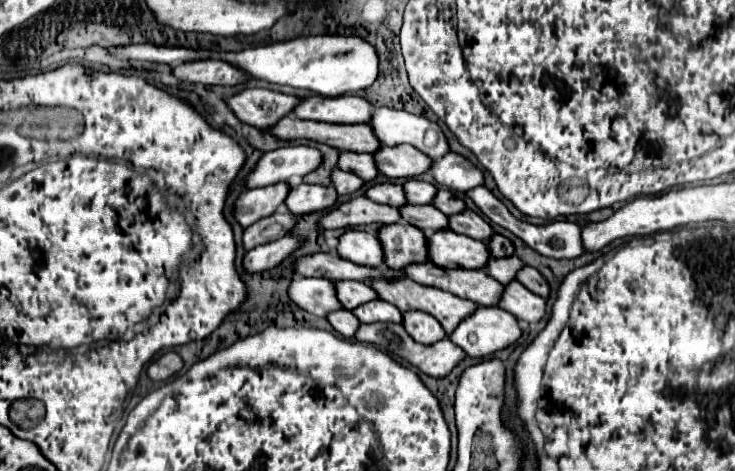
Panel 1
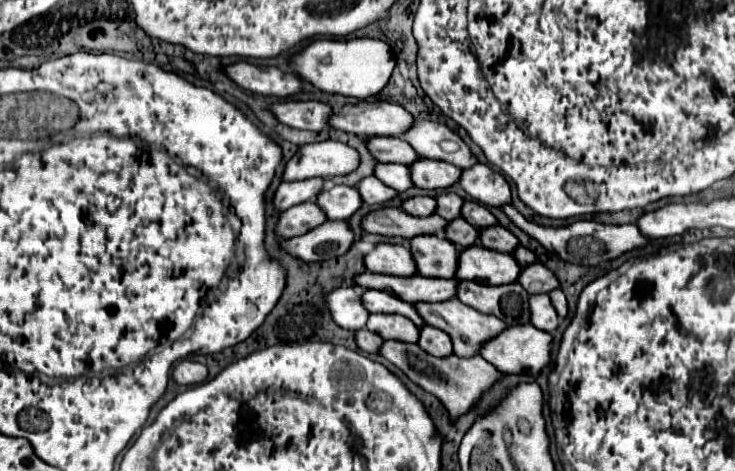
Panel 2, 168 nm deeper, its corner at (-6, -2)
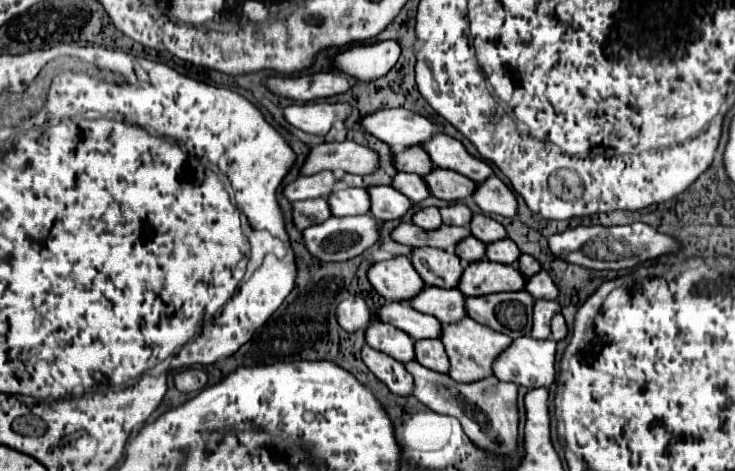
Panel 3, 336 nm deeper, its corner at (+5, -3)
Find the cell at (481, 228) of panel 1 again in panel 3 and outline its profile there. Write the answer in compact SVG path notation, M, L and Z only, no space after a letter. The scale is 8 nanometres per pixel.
M498 239L498 241L486 245L486 257L490 261L512 265L512 263L516 263L518 255L520 255L520 251L512 239Z

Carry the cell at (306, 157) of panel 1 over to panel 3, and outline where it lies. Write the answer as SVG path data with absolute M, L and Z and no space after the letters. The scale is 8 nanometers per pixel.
M354 141L342 143L320 143L310 147L306 161L302 165L302 175L312 175L320 171L346 171L354 175L368 175L376 171L378 155Z

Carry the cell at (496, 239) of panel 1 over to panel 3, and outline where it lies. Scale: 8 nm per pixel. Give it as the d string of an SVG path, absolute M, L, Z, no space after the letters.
M520 255L520 259L518 259L518 269L520 269L520 273L522 273L524 277L530 277L532 273L538 273L542 267L540 267L540 263L538 263L534 257L530 257L530 255Z

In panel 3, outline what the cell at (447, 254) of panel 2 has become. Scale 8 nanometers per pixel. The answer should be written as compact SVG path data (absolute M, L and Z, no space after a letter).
M432 247L412 249L412 265L426 285L456 287L462 275L462 263L454 253L446 253Z

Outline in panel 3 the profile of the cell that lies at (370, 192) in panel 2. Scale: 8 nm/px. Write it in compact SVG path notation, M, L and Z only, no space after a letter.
M376 185L376 187L368 187L368 195L370 195L370 213L376 219L398 219L402 217L410 207L412 201L408 197L404 197L400 191L396 191L394 187L388 185Z

